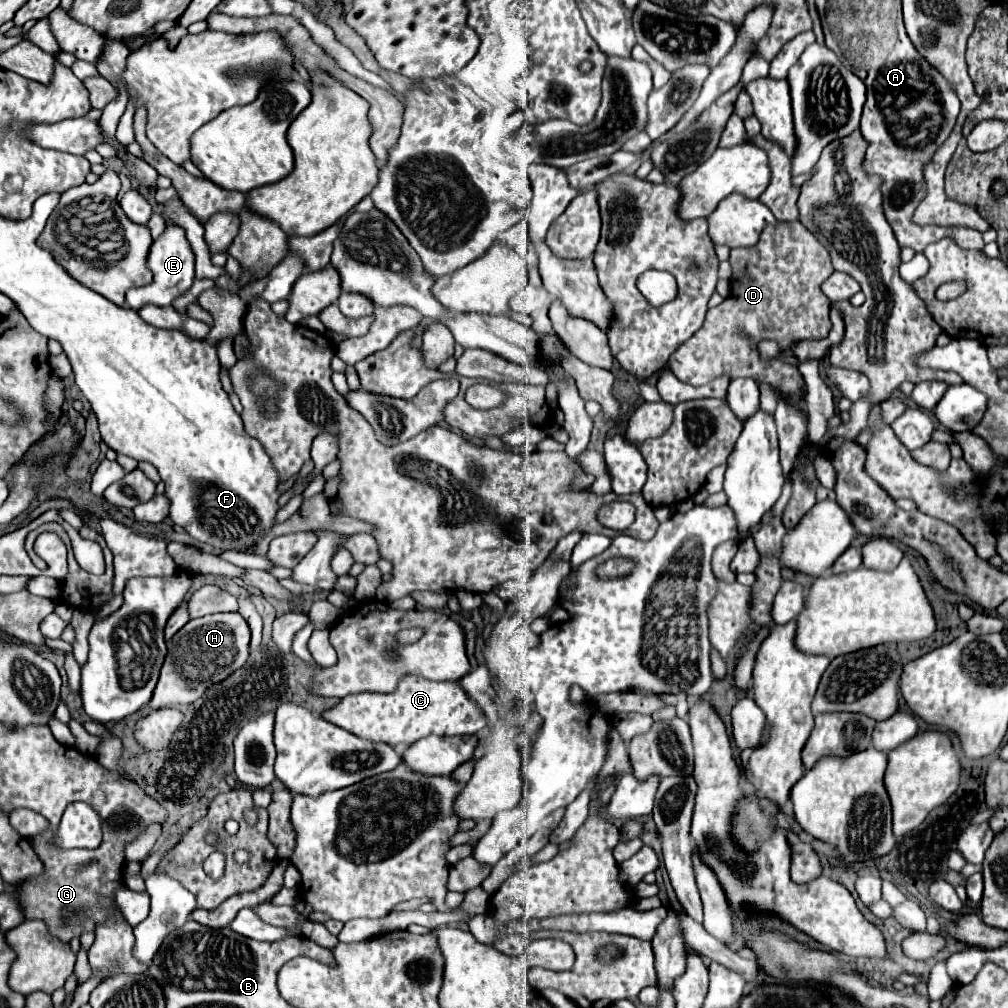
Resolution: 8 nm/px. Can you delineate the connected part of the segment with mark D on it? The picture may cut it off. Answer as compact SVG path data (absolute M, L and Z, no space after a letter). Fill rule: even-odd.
M777 222L761 232L761 238L755 246L731 250L729 262L733 268L729 298L725 298L717 308L711 308L709 314L705 316L705 326L701 326L701 330L697 330L697 334L693 334L693 338L689 338L685 346L679 346L673 352L673 358L669 358L671 372L681 382L693 386L703 386L705 382L711 382L721 374L727 374L729 378L749 376L759 384L769 384L771 388L775 388L779 400L797 398L797 402L801 402L801 408L805 410L805 380L797 366L783 360L783 354L791 352L789 346L793 346L793 342L821 340L827 338L831 330L831 320L829 320L831 302L821 292L821 284L833 272L829 252L813 238L813 234L801 222ZM761 340L777 342L779 354L771 360L759 358L757 346Z

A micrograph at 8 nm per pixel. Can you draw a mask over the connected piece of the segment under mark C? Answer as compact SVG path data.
M407 676L399 682L399 690L391 694L375 694L375 692L363 692L345 696L337 706L331 710L321 712L321 716L363 738L369 742L383 742L389 746L397 744L415 744L417 740L425 736L465 736L465 734L477 734L485 728L485 714L477 708L475 702L465 694L465 690L459 686L459 682L433 682L425 680L421 676Z

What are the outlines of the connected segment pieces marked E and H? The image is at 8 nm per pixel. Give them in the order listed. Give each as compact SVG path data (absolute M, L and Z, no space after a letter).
M169 224L165 228L165 232L153 240L151 250L149 250L149 258L147 258L147 266L153 272L153 282L149 286L133 288L127 292L125 300L127 300L129 308L139 310L145 304L169 306L175 298L179 298L185 290L189 290L189 286L193 284L193 278L195 278L195 254L191 250L191 244L187 240L185 230L181 226Z
M221 612L189 620L175 634L175 640L171 638L167 642L169 652L161 668L157 688L149 702L149 710L193 704L211 684L225 680L231 672L239 670L247 662L249 640L251 632L247 620L239 612Z

